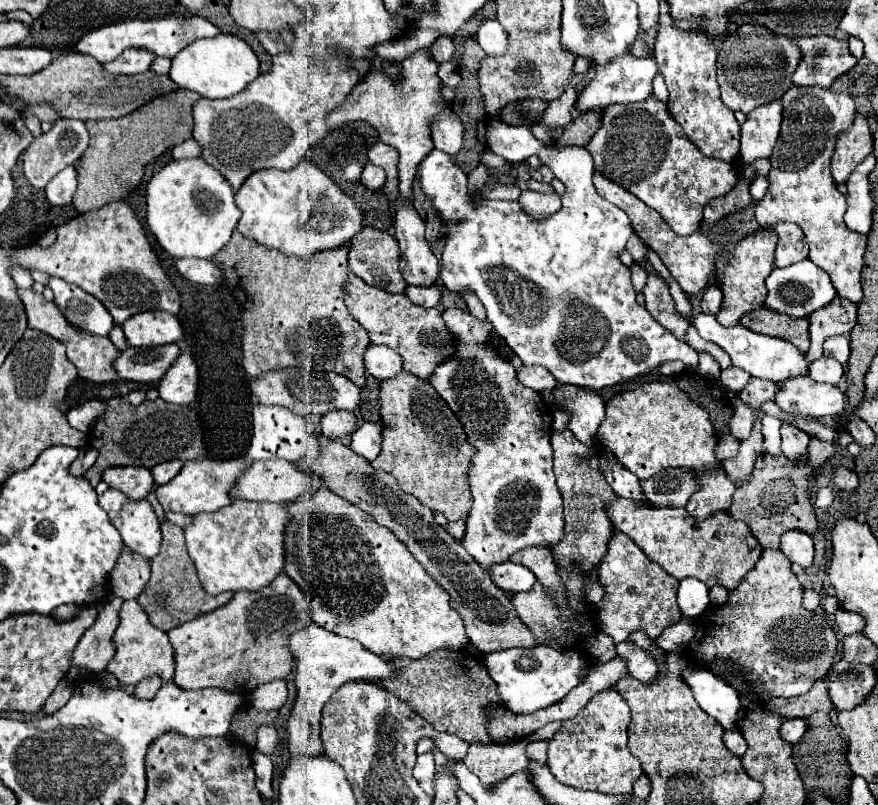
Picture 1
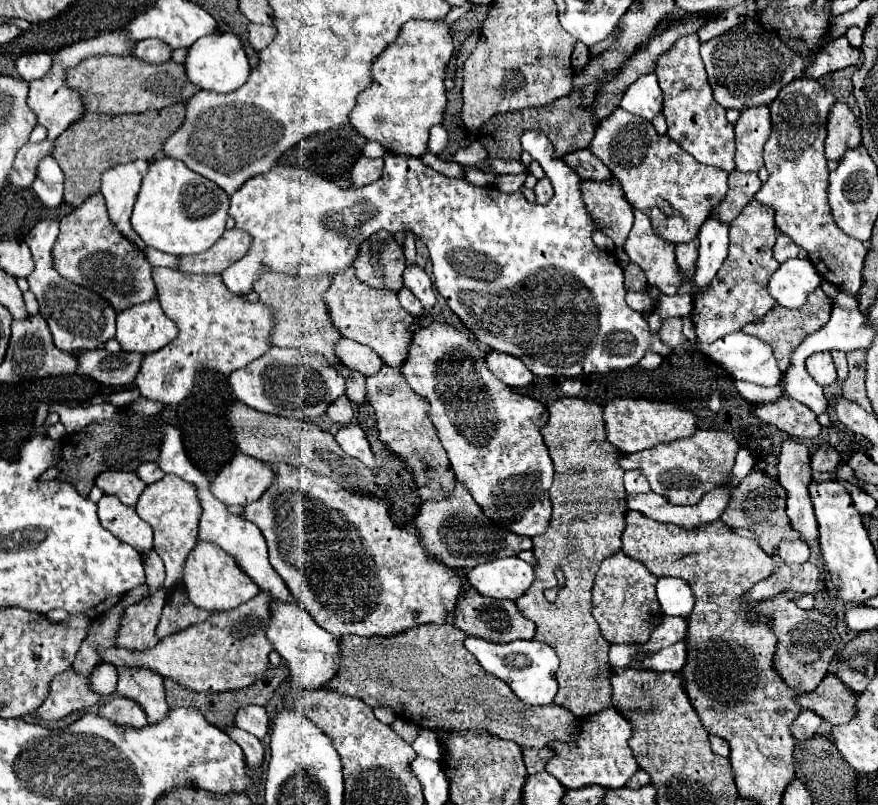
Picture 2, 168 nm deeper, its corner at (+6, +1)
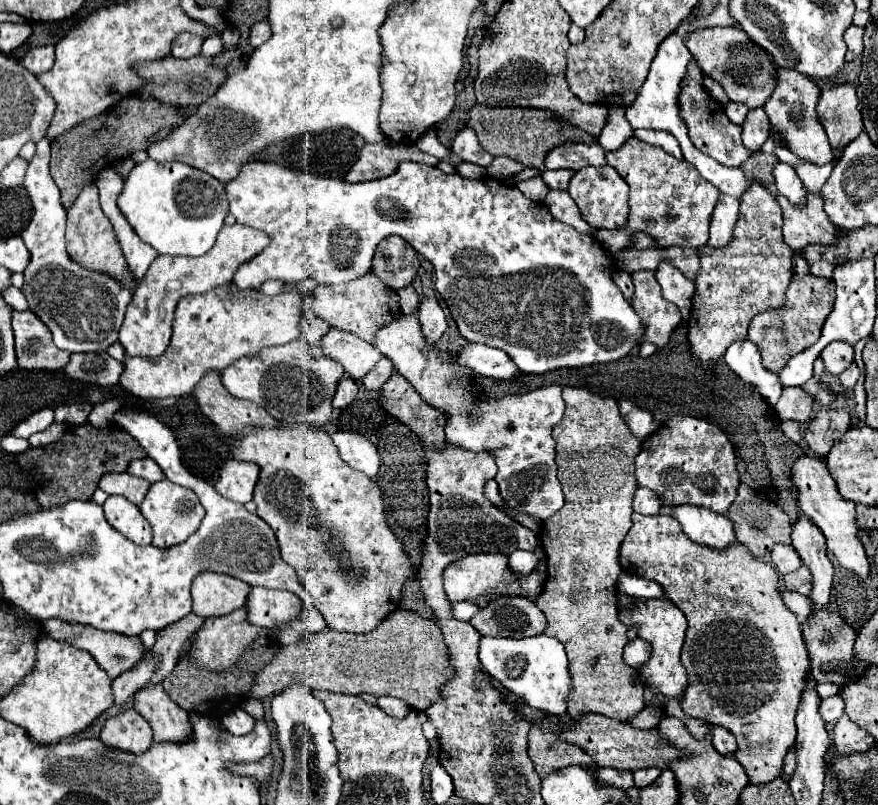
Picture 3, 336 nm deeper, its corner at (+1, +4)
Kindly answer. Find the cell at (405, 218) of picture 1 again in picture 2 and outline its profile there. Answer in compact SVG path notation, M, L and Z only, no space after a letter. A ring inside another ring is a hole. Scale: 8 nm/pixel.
M408 264L406 266L404 286L414 292L414 296L426 306L426 310L430 310L436 304L436 294L434 294L432 280L422 266L418 266L418 264Z

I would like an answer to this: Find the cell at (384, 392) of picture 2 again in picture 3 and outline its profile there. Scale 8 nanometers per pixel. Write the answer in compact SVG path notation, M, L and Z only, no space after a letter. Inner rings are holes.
M381 357L379 363L361 379L361 383L363 383L365 389L369 391L377 390L389 379L389 377L391 377L391 373L393 373L391 361L385 359L385 357Z

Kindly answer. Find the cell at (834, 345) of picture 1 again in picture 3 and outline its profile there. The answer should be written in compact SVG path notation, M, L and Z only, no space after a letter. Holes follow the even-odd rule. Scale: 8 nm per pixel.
M857 365L849 367L845 373L839 375L839 381L841 381L841 385L843 385L845 389L853 389L853 385L857 383L857 379L859 379L859 369L857 369Z

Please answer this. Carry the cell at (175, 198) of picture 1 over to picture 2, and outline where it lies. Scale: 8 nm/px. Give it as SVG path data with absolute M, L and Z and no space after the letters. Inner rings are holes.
M162 158L150 164L142 180L138 202L132 212L132 228L150 248L176 256L200 254L224 234L228 206L230 196L220 186L192 172L180 160Z

